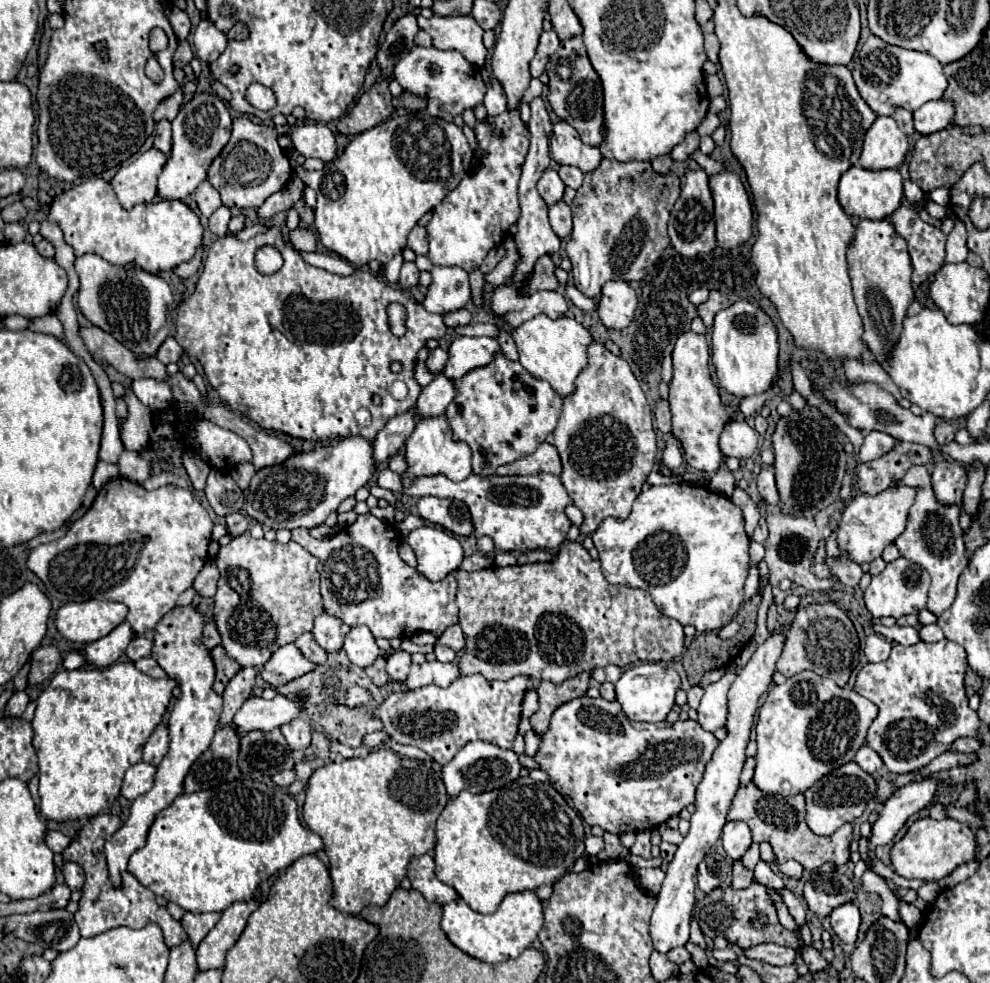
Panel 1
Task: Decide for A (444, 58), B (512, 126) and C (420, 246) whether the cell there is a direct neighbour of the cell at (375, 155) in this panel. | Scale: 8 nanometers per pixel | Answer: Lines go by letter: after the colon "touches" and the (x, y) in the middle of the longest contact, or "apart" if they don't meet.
A: touches (437, 116)
B: touches (455, 186)
C: touches (408, 233)

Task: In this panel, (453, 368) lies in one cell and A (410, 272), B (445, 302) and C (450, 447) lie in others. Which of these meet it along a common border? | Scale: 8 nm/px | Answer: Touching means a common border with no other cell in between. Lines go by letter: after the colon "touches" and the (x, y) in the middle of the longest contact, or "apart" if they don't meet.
A: apart
B: apart
C: apart

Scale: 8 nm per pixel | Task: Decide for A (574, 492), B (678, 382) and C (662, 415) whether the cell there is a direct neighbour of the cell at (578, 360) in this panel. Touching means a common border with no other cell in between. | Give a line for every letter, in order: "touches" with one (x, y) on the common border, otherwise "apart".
A: touches (582, 371)
B: apart
C: apart

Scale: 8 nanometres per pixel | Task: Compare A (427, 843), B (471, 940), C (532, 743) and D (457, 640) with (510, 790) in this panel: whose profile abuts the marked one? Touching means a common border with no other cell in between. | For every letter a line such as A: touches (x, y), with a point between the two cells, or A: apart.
A: touches (435, 824)
B: touches (497, 906)
C: apart
D: apart

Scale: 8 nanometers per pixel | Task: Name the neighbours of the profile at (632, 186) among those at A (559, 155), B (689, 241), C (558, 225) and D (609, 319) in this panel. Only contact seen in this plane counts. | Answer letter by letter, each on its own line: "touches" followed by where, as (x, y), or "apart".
A: touches (595, 168)
B: touches (670, 211)
C: touches (572, 222)
D: touches (612, 279)

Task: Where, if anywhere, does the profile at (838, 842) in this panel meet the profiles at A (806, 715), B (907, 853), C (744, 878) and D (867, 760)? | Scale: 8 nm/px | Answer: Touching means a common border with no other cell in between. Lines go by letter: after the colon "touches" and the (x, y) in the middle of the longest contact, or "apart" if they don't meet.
A: touches (772, 793)
B: apart
C: apart
D: apart

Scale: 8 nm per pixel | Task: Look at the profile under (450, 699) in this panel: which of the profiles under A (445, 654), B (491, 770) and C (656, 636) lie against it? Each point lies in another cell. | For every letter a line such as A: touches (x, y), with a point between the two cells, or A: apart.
A: apart
B: touches (472, 741)
C: touches (499, 679)

